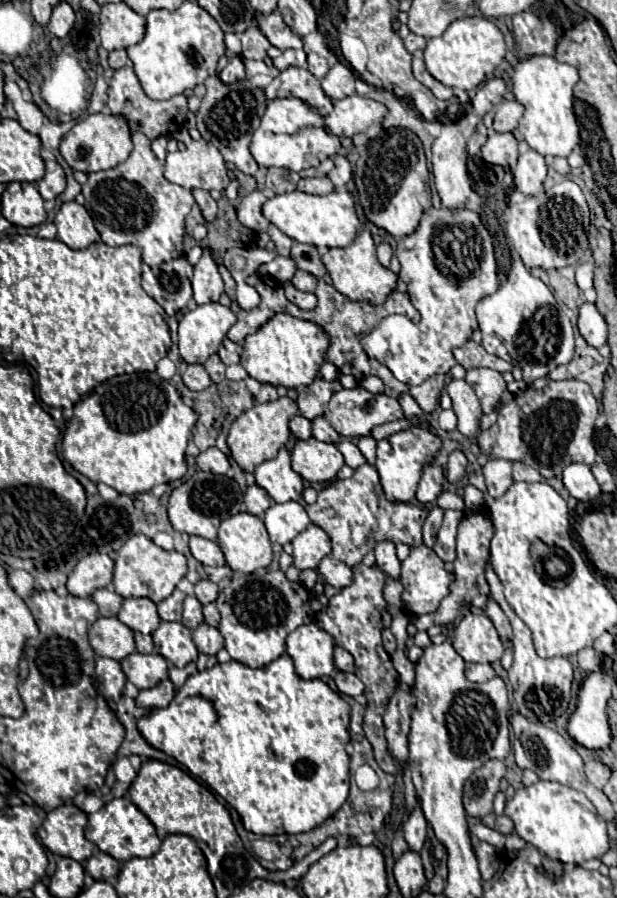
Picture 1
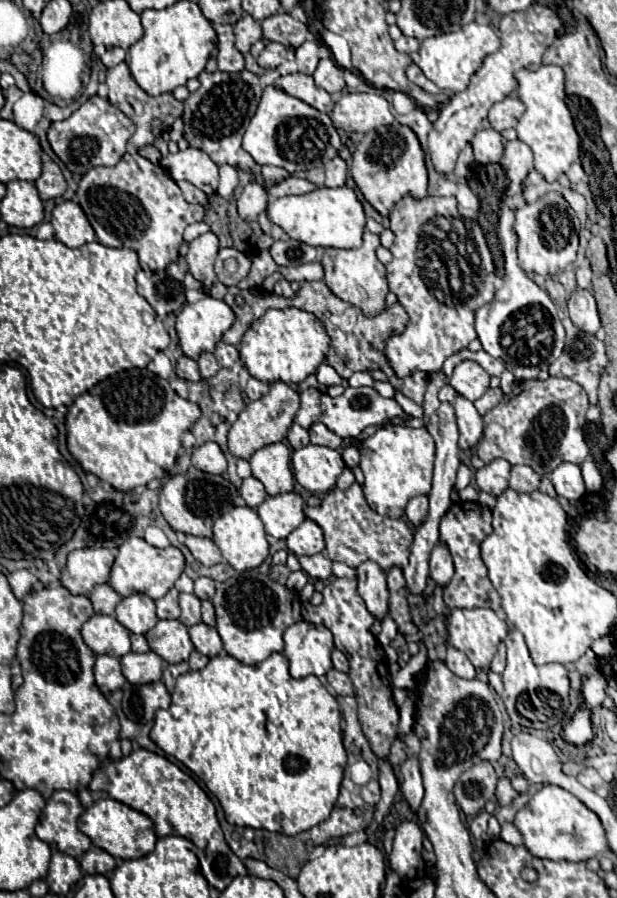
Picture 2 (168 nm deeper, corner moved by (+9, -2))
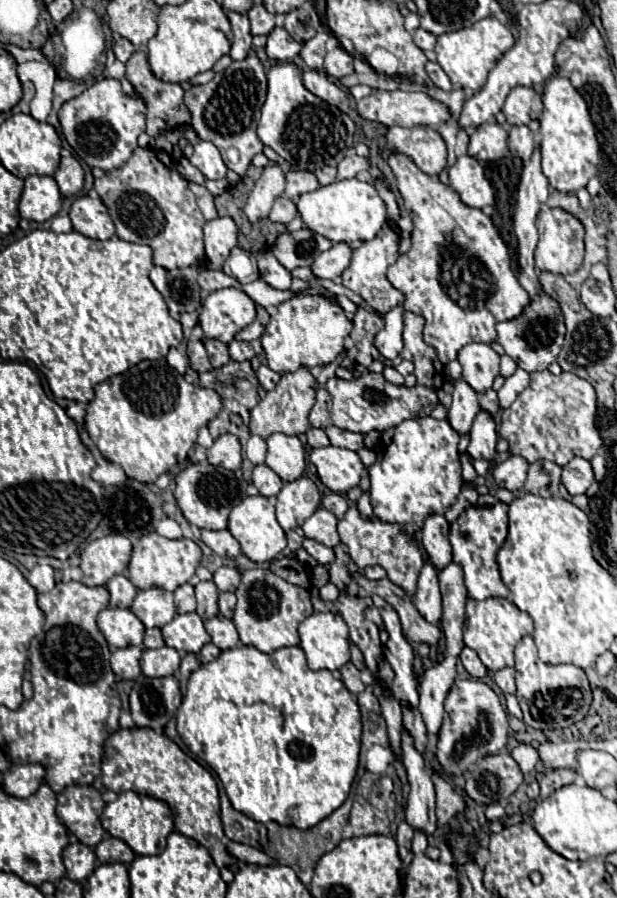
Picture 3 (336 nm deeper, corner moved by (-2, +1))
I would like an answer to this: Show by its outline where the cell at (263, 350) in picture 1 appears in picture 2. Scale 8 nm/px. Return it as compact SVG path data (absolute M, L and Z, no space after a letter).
M285 308L267 310L257 318L243 336L239 352L253 378L263 378L263 382L283 380L287 384L299 384L309 374L315 374L329 352L329 342L325 326L315 314L299 308Z

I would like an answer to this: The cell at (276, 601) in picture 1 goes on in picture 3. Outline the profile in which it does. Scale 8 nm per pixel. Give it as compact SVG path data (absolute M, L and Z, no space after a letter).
M252 569L242 573L240 585L234 593L238 603L234 607L232 621L244 645L252 645L262 653L272 653L276 649L300 643L296 629L308 615L314 613L308 589L288 583L268 569Z

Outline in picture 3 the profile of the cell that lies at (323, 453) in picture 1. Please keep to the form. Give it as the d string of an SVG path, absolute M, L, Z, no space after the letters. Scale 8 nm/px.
M328 445L312 449L308 457L316 467L322 485L328 487L330 491L346 493L348 489L360 483L364 465L354 451Z

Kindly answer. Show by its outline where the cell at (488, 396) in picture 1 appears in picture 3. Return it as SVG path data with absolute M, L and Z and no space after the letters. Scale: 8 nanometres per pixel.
M468 343L460 349L458 361L462 365L462 379L476 391L476 393L486 393L494 377L498 375L498 353L486 345L486 343Z

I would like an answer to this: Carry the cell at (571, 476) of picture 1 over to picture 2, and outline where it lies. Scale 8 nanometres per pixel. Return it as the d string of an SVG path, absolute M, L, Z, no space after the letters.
M561 462L553 472L551 472L551 482L557 490L559 496L567 500L577 500L585 494L585 484L581 478L581 470L577 464L571 462Z

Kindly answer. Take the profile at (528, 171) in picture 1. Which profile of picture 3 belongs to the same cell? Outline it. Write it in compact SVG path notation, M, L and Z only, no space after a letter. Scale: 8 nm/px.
M526 125L512 127L508 133L508 147L514 157L520 157L524 163L528 163L530 155L534 153L534 147L536 147L532 131Z

